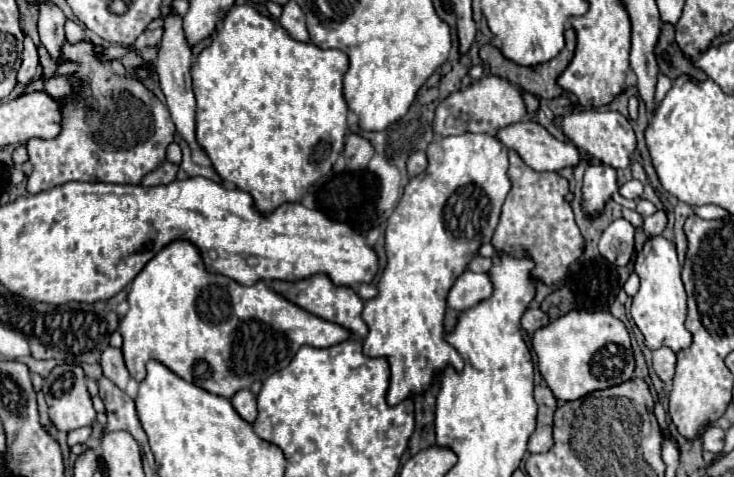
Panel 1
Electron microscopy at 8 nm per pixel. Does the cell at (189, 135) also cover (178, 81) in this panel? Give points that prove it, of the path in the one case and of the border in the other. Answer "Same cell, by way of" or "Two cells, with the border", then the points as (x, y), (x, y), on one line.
Same cell, by way of (177, 108)

